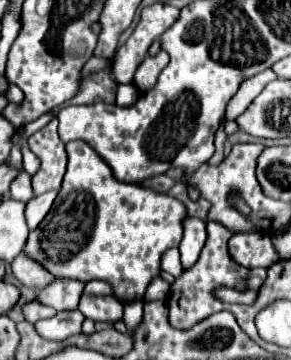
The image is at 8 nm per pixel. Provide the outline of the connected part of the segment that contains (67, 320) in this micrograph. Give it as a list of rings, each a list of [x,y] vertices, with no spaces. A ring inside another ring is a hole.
[[[74,309],[74,311],[60,311],[50,319],[42,319],[38,321],[34,327],[38,331],[38,335],[42,335],[44,339],[52,339],[52,341],[66,341],[72,335],[80,333],[84,315]]]

